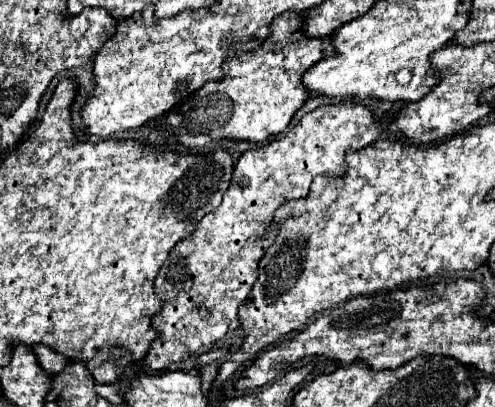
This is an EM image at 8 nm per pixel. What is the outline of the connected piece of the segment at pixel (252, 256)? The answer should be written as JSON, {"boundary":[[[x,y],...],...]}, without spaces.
{"boundary":[[[338,102],[338,104],[324,104],[324,106],[320,106],[320,108],[316,108],[314,112],[310,112],[310,114],[306,114],[296,126],[292,126],[290,128],[290,132],[286,132],[284,136],[280,136],[280,138],[276,138],[276,140],[272,140],[272,142],[268,142],[268,144],[264,144],[264,146],[254,146],[254,148],[250,148],[250,150],[246,150],[242,156],[240,156],[240,160],[238,160],[238,164],[236,164],[236,168],[234,168],[234,176],[232,176],[232,184],[230,184],[230,188],[228,188],[228,192],[224,194],[224,200],[222,200],[222,204],[214,210],[214,212],[210,212],[210,214],[206,214],[200,222],[198,222],[198,226],[196,226],[196,230],[190,234],[190,236],[186,236],[180,244],[176,244],[174,246],[174,250],[170,252],[170,256],[168,256],[168,260],[164,262],[164,266],[160,268],[160,274],[158,274],[158,278],[156,278],[156,282],[154,282],[154,288],[156,288],[156,296],[160,298],[160,300],[166,300],[168,304],[154,316],[154,330],[160,334],[158,338],[156,338],[156,342],[152,344],[152,350],[154,350],[154,356],[158,356],[160,358],[160,362],[166,362],[164,364],[164,368],[166,366],[170,366],[170,360],[168,358],[188,358],[190,354],[194,354],[198,348],[206,348],[206,346],[212,346],[218,340],[223,338],[223,336],[227,333],[229,324],[232,320],[236,319],[238,316],[239,306],[246,300],[246,296],[248,296],[248,292],[252,290],[252,286],[254,282],[256,282],[256,272],[258,272],[258,262],[260,262],[260,258],[264,256],[264,252],[274,243],[275,233],[271,232],[271,235],[265,236],[266,230],[270,228],[270,224],[274,222],[274,212],[276,212],[276,208],[284,202],[284,200],[288,200],[288,198],[298,198],[298,196],[308,196],[308,192],[310,192],[310,184],[312,184],[312,180],[316,178],[316,176],[320,176],[320,174],[342,174],[342,172],[346,172],[346,160],[344,160],[344,156],[346,156],[346,150],[352,146],[352,148],[362,148],[362,146],[368,146],[368,144],[372,144],[372,142],[376,142],[376,138],[382,134],[382,126],[380,126],[380,122],[376,122],[376,114],[370,110],[370,108],[366,108],[364,104],[358,104],[358,102]]]}

